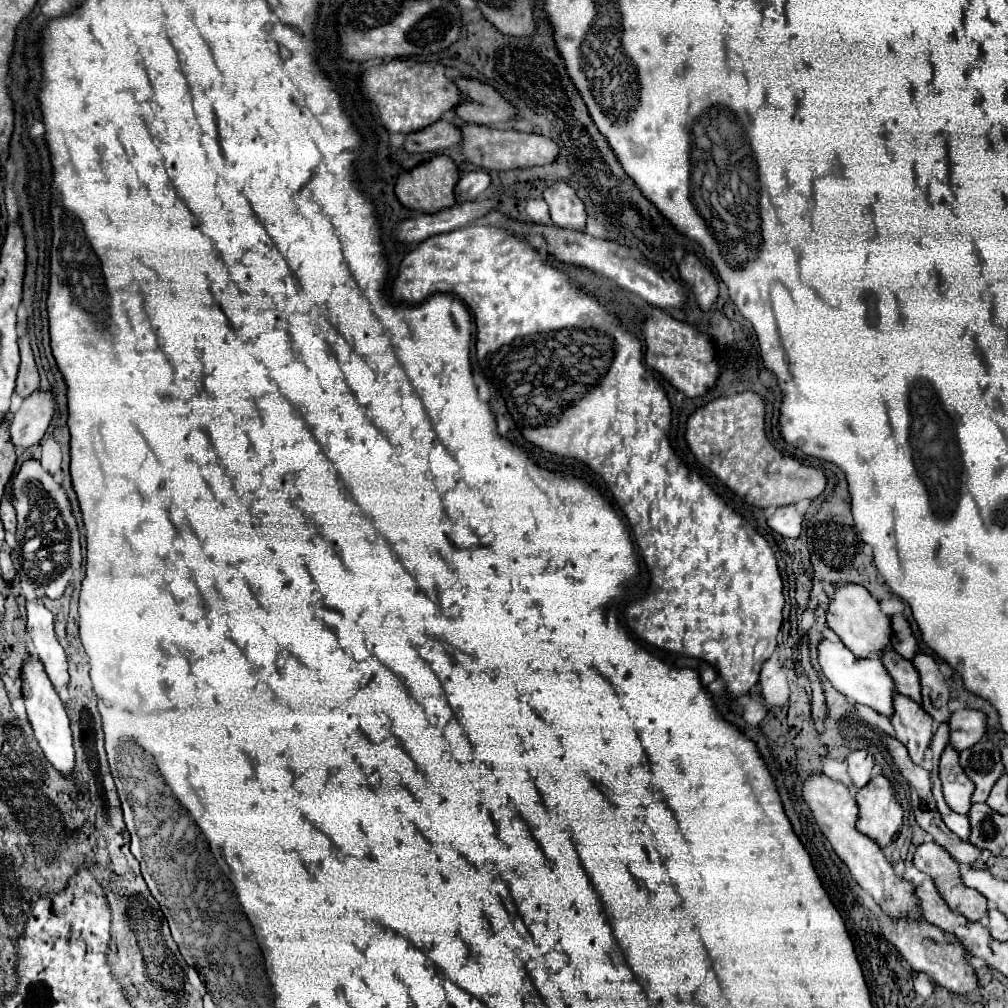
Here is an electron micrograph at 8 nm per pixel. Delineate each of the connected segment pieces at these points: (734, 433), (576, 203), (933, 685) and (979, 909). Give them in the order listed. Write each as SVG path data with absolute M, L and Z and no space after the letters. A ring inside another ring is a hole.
M744 391L730 397L718 397L688 419L686 441L702 465L712 469L732 491L754 507L792 505L802 499L816 499L826 489L826 475L816 467L806 467L800 461L780 453L764 433L766 401L754 393Z
M564 181L550 185L544 191L544 201L550 207L550 217L558 227L570 227L582 231L586 227L586 207L582 199Z
M916 655L914 665L920 673L922 681L922 709L934 717L934 723L940 725L948 721L948 701L950 701L950 685L948 679L942 675L938 663L930 655Z
M924 843L916 849L914 865L930 873L938 891L946 899L948 907L956 913L962 913L970 921L978 921L988 913L988 901L978 891L964 887L960 883L960 863L944 851L938 843Z

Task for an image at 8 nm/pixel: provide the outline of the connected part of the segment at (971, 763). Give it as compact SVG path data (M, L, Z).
M982 739L974 747L964 749L960 753L960 765L976 785L976 791L972 795L974 803L986 801L994 783L1004 773L1000 747L994 745L990 739Z

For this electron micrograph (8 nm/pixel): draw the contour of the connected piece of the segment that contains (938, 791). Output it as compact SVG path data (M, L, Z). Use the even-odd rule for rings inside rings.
M934 769L934 773L932 773L932 777L934 777L934 799L936 799L936 803L938 803L938 809L940 809L940 813L942 813L942 821L948 825L948 829L952 831L952 833L956 833L960 839L968 839L968 835L970 835L970 823L968 823L968 815L960 815L960 813L956 813L956 811L952 811L948 805L946 805L946 801L944 801L944 795L942 795L942 787L940 787L940 781L938 781L938 777L936 777L936 769Z

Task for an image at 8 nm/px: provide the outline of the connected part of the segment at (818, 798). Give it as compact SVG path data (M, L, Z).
M812 775L802 789L802 797L806 805L810 807L812 815L816 817L816 823L820 825L820 831L830 841L836 855L848 865L854 881L874 899L874 903L894 921L900 917L912 917L922 919L922 911L916 897L916 885L906 881L900 873L896 873L892 861L884 855L882 847L868 839L868 835L856 831L856 819L858 819L858 805L856 799L850 795L846 785L826 777L826 775Z

